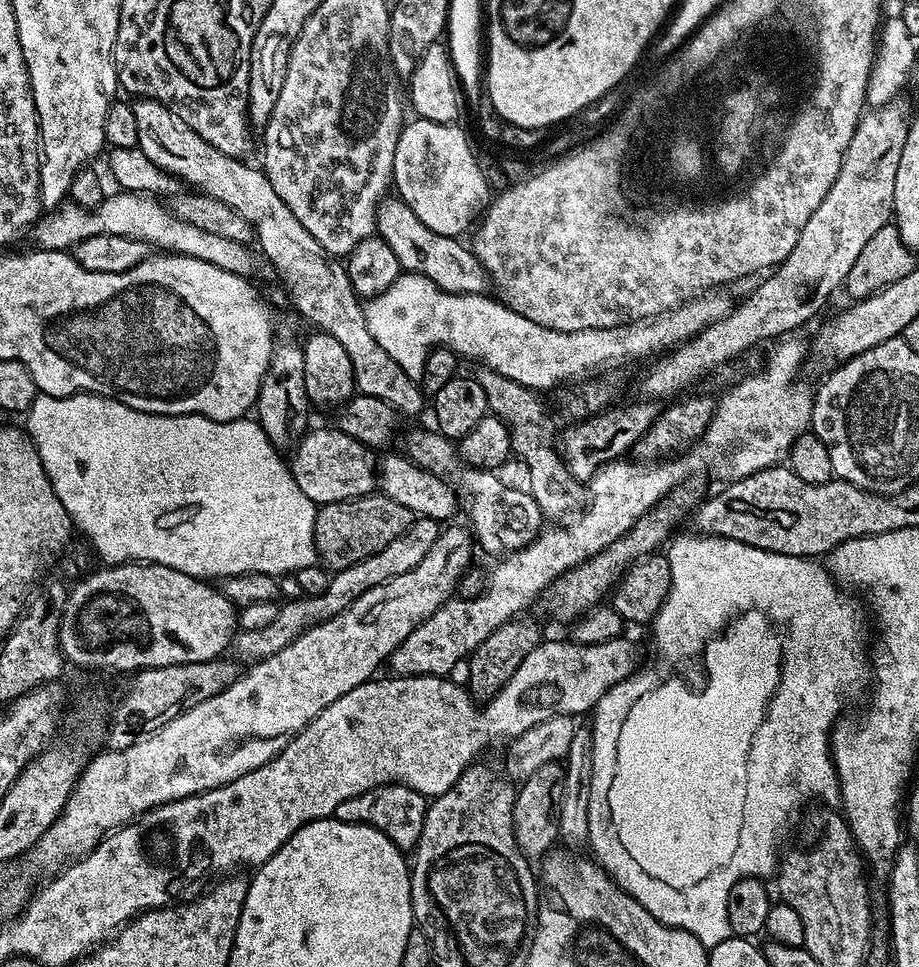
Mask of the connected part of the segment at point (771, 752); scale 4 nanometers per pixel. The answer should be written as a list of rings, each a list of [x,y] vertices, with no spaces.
[[[691,535],[682,536],[678,540],[673,539],[671,541],[671,544],[673,543],[672,549],[667,549],[666,552],[668,561],[670,562],[670,588],[666,594],[666,600],[662,602],[662,606],[658,610],[658,614],[650,622],[650,629],[652,628],[652,644],[656,647],[656,657],[653,658],[652,665],[649,668],[641,667],[639,670],[633,672],[632,675],[626,677],[622,682],[618,682],[610,690],[606,690],[606,694],[602,694],[602,698],[596,703],[595,709],[591,713],[593,778],[590,783],[589,838],[587,847],[589,849],[592,848],[593,853],[591,852],[591,855],[594,857],[596,863],[608,873],[609,878],[622,890],[626,890],[626,894],[630,894],[630,898],[637,900],[647,912],[654,914],[654,918],[658,918],[658,922],[662,922],[671,928],[681,928],[690,934],[694,934],[694,938],[698,938],[698,942],[702,942],[704,948],[710,949],[718,946],[718,942],[722,942],[728,936],[733,935],[733,930],[726,914],[726,902],[730,898],[730,886],[734,886],[734,882],[738,882],[747,876],[768,878],[777,871],[778,852],[776,856],[776,847],[780,844],[780,835],[783,834],[784,827],[791,822],[792,815],[807,800],[812,800],[815,796],[821,796],[828,803],[828,806],[835,805],[839,801],[840,783],[836,777],[836,767],[832,761],[832,741],[830,737],[832,735],[832,729],[836,727],[838,721],[841,719],[840,707],[843,706],[844,699],[847,698],[852,684],[862,683],[864,676],[866,680],[870,672],[870,636],[868,640],[870,616],[869,613],[868,616],[864,613],[864,608],[860,605],[859,598],[861,599],[861,597],[853,594],[851,591],[845,590],[837,581],[833,580],[831,572],[828,571],[827,567],[819,559],[805,559],[802,556],[774,554],[770,550],[758,550],[754,546],[746,546],[742,542],[734,542],[730,538],[722,538],[721,536]]]

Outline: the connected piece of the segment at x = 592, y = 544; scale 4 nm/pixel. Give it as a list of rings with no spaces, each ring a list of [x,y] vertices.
[[[789,334],[783,338],[777,339],[775,343],[771,345],[772,353],[768,356],[768,361],[765,362],[764,368],[760,368],[757,372],[752,372],[749,376],[744,376],[741,378],[737,384],[732,384],[728,389],[725,390],[721,396],[718,396],[716,400],[716,413],[712,416],[712,421],[710,426],[706,426],[706,430],[701,434],[699,440],[692,445],[691,448],[687,449],[683,454],[677,455],[675,458],[669,458],[666,460],[661,460],[659,462],[633,462],[628,458],[621,458],[618,460],[611,460],[608,464],[604,464],[597,470],[592,479],[587,481],[586,488],[588,488],[588,505],[584,508],[584,513],[581,514],[577,520],[572,520],[569,524],[556,524],[553,528],[545,527],[543,530],[539,531],[535,538],[522,549],[518,549],[516,552],[509,552],[503,558],[497,559],[495,561],[496,569],[490,572],[488,576],[488,585],[484,588],[482,594],[478,594],[474,598],[469,600],[461,600],[459,598],[453,598],[447,600],[444,605],[441,606],[434,614],[430,614],[430,618],[426,618],[424,621],[412,631],[405,640],[392,651],[390,657],[390,665],[392,664],[391,671],[398,676],[448,676],[452,674],[452,671],[456,668],[456,663],[467,661],[468,657],[472,655],[472,651],[475,650],[478,645],[482,642],[486,642],[486,638],[490,638],[490,634],[494,634],[494,630],[498,630],[498,626],[502,626],[508,620],[517,619],[521,615],[520,612],[523,608],[528,608],[532,603],[539,601],[544,595],[544,591],[550,587],[555,580],[557,580],[562,574],[566,574],[574,566],[578,566],[582,562],[586,562],[590,558],[594,558],[596,554],[602,550],[606,550],[608,546],[618,538],[622,538],[622,534],[626,534],[634,526],[634,522],[638,522],[638,518],[642,518],[655,504],[660,503],[664,497],[670,495],[674,489],[681,487],[691,476],[696,476],[699,472],[704,472],[708,469],[712,470],[713,474],[720,479],[720,482],[731,482],[734,480],[741,480],[746,478],[750,474],[754,474],[760,470],[766,470],[767,468],[777,467],[787,457],[788,452],[794,446],[794,442],[802,435],[803,432],[809,431],[812,422],[812,397],[814,395],[813,389],[807,388],[802,381],[796,380],[800,376],[800,367],[803,369],[806,364],[806,357],[810,351],[809,345],[804,344],[799,340],[799,335]]]

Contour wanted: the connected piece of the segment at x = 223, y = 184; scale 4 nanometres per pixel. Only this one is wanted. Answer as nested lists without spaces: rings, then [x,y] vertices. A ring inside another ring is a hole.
[[[137,99],[132,104],[132,109],[134,119],[138,121],[138,147],[142,154],[150,158],[155,166],[176,176],[185,185],[193,184],[196,187],[193,189],[197,193],[230,206],[230,210],[234,210],[242,218],[246,218],[246,222],[252,224],[255,243],[257,245],[260,243],[265,256],[284,278],[284,284],[288,287],[288,296],[292,299],[297,314],[302,319],[309,320],[313,324],[311,326],[313,329],[330,334],[330,338],[337,340],[346,349],[350,366],[354,366],[356,392],[361,396],[382,398],[382,402],[386,402],[395,408],[397,413],[403,415],[405,412],[408,416],[416,416],[423,408],[425,411],[426,396],[421,385],[410,379],[406,370],[402,370],[402,366],[398,366],[398,362],[394,362],[394,358],[390,358],[390,354],[386,354],[386,350],[382,350],[382,346],[374,342],[374,334],[370,334],[370,326],[366,326],[364,304],[352,288],[347,267],[340,265],[339,268],[336,265],[339,263],[333,262],[328,253],[322,250],[322,246],[318,246],[318,241],[310,235],[310,230],[306,230],[306,226],[302,226],[302,222],[298,222],[294,214],[290,214],[290,208],[286,206],[286,202],[282,202],[282,198],[278,198],[278,193],[274,191],[274,186],[270,186],[263,170],[259,167],[251,168],[250,165],[244,164],[248,162],[243,159],[222,154],[222,150],[214,150],[210,142],[206,142],[197,132],[190,130],[190,126],[186,126],[182,118],[175,116],[166,105],[157,100]]]

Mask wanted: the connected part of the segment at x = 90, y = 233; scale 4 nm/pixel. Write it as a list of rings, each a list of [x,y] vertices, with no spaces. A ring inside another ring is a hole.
[[[123,190],[117,191],[116,194],[117,196],[105,195],[96,208],[80,208],[73,202],[65,202],[59,208],[41,215],[34,225],[37,245],[40,248],[72,250],[86,238],[94,238],[98,234],[118,234],[122,238],[142,240],[153,249],[163,250],[168,254],[198,258],[239,276],[252,276],[252,267],[255,266],[256,260],[252,257],[253,249],[249,245],[222,238],[218,234],[206,234],[206,230],[198,230],[198,226],[182,222],[165,205],[163,208],[160,205],[163,203],[155,195]]]

